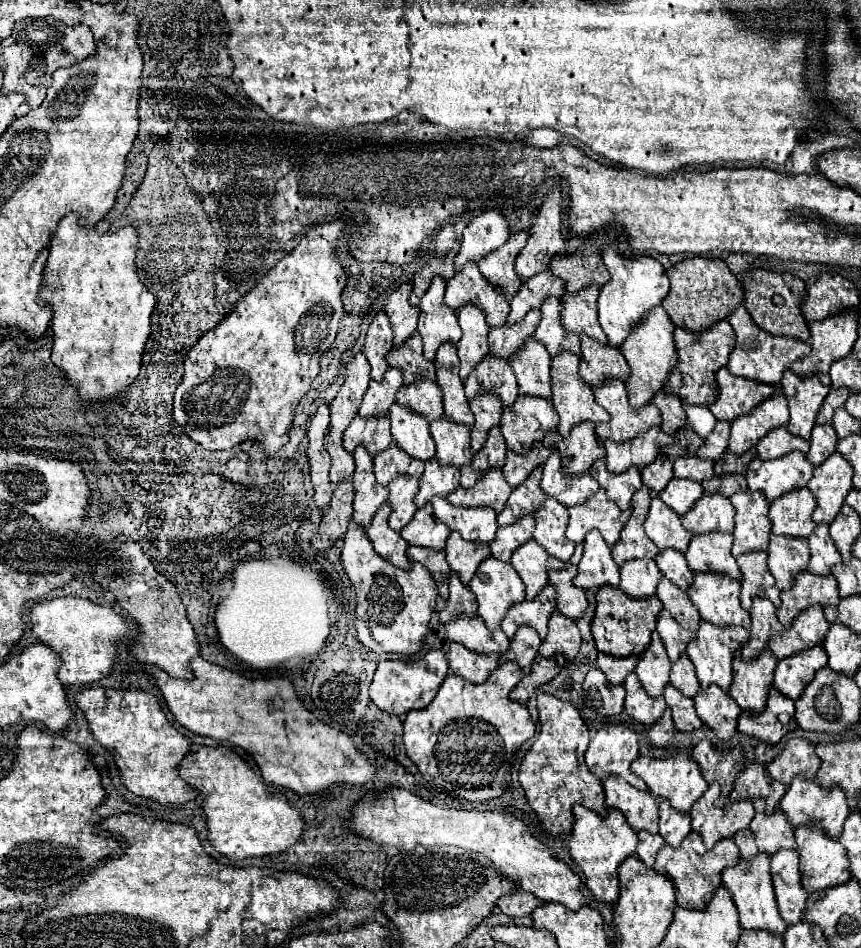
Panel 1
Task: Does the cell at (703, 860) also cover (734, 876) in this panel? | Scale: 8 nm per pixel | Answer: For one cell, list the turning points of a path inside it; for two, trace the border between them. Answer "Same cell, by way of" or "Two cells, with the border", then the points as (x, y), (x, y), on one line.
Two cells, with the border (722, 886), (722, 872), (726, 868), (734, 867), (739, 862), (740, 858)

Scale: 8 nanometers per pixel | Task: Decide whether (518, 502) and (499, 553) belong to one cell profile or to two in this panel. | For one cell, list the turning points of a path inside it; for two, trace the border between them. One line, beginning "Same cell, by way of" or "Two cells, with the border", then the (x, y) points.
Two cells, with the border (498, 526), (512, 525), (513, 523), (519, 521), (519, 519), (522, 519), (527, 515), (534, 516)

